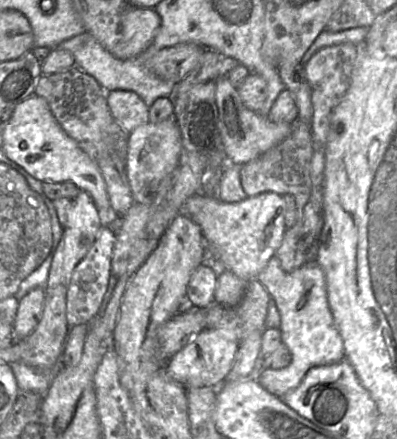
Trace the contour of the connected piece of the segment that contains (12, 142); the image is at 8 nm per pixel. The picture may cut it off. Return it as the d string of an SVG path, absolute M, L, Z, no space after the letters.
M33 94L15 107L3 131L2 150L11 161L39 181L70 181L86 191L92 197L103 225L112 227L117 235L120 215L110 205L101 170L79 144L63 130L43 97Z

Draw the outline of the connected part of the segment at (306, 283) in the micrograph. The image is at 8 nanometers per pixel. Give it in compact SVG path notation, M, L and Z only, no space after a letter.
M275 254L257 278L276 302L281 320L281 343L288 347L292 357L287 367L262 370L257 381L267 392L281 398L300 384L310 368L342 360L345 357L344 346L329 308L325 274L317 261L287 272Z

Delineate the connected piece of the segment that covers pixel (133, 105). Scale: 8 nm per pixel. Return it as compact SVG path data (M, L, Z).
M111 90L106 100L115 121L128 133L149 122L149 107L133 91Z

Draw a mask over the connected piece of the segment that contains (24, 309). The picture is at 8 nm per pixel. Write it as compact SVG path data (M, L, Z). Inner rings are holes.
M37 287L20 299L14 321L15 340L24 339L37 327L42 317L45 294L45 287Z

